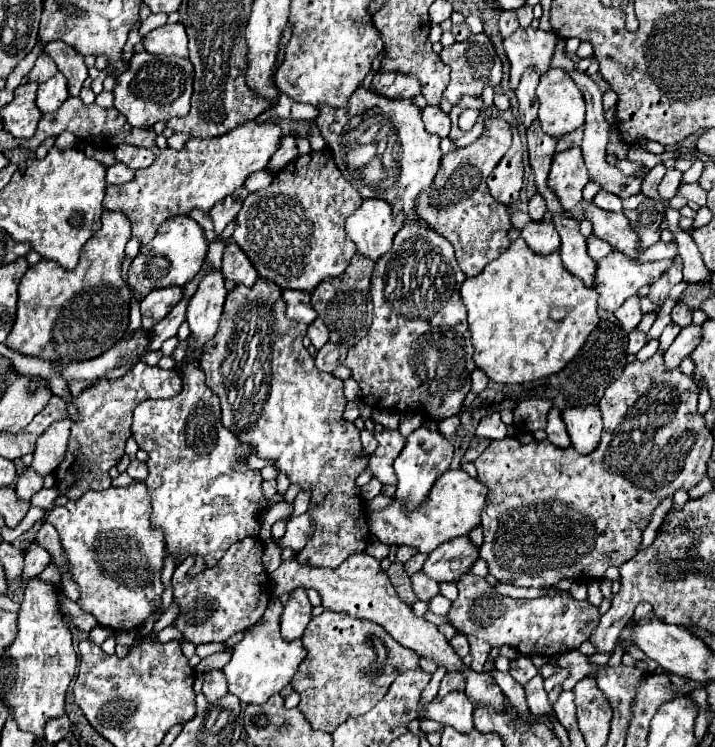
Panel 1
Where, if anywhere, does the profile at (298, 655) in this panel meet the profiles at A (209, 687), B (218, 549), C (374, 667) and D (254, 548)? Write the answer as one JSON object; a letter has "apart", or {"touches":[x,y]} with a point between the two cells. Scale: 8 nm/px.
{"A":{"touches":[226,680]},"B":"apart","C":{"touches":[302,661]},"D":{"touches":[265,610]}}

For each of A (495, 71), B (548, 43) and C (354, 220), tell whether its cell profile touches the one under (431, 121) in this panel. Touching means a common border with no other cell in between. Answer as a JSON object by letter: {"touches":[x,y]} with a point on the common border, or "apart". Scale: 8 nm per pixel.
{"A":{"touches":[443,111]},"B":"apart","C":"apart"}

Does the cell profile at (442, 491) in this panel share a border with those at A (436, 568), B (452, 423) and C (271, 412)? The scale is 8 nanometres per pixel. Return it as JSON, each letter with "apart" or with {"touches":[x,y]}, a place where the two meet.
{"A":{"touches":[447,541]},"B":"apart","C":{"touches":[367,524]}}

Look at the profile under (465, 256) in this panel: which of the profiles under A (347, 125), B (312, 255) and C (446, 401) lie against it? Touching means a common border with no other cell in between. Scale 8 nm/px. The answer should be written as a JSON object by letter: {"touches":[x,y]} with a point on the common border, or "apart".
{"A":{"touches":[425,188]},"B":"apart","C":{"touches":[449,241]}}

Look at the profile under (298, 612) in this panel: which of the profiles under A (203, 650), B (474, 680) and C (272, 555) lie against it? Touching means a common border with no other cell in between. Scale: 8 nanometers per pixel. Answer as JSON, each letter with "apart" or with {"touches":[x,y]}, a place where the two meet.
{"A":"apart","B":{"touches":[296,587]},"C":"apart"}

